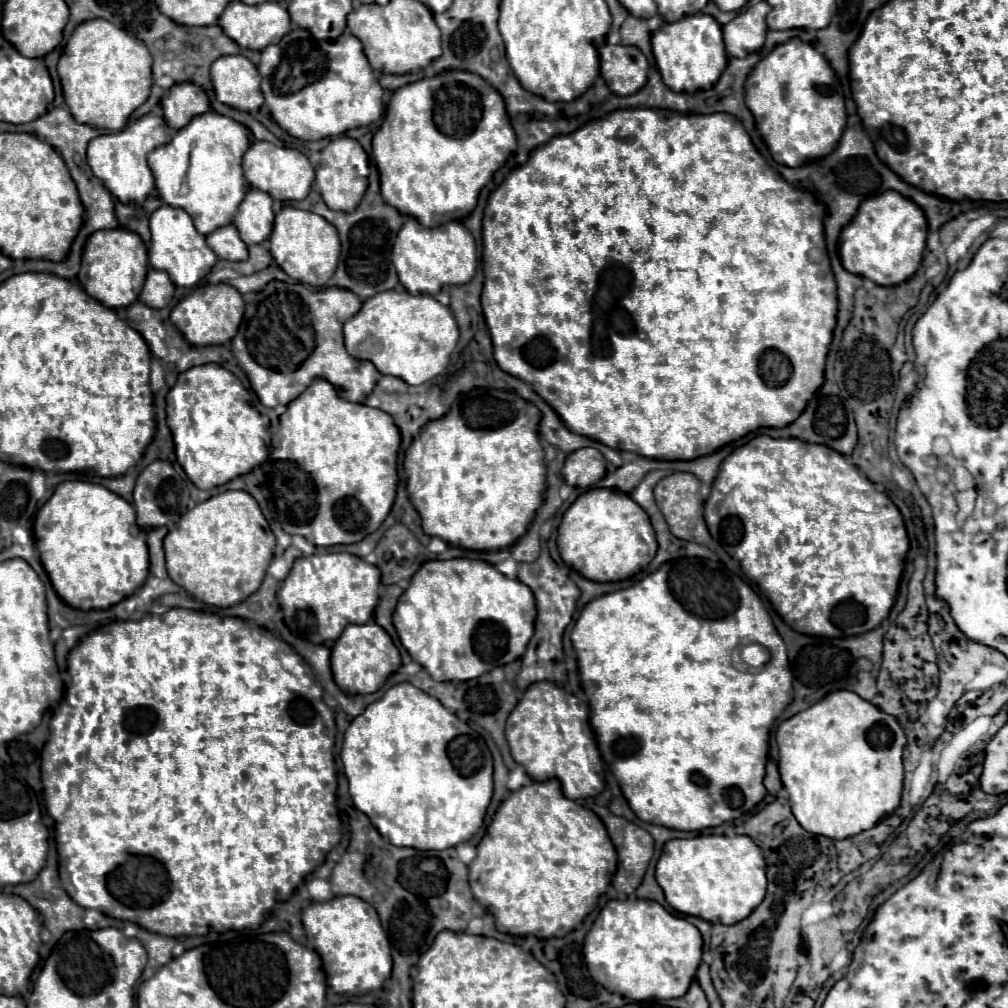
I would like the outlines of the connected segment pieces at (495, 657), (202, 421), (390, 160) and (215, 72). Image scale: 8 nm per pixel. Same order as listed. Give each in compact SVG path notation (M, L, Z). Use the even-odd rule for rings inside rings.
M449 559L427 561L421 565L397 601L393 625L411 659L423 665L435 681L469 681L483 673L489 673L495 667L503 667L519 659L525 653L529 639L533 637L535 617L535 597L525 583L507 579L485 561Z
M215 363L193 367L177 377L175 387L167 393L167 425L173 433L177 461L199 489L213 489L239 475L245 475L253 467L261 465L271 453L271 433L267 417L251 405L249 393L241 385L241 381Z
M445 71L445 73L439 73L439 75L431 77L431 79L421 79L421 81L409 83L405 87L399 87L393 93L393 97L391 97L391 101L387 105L387 113L385 113L383 125L379 127L379 131L373 137L373 159L375 159L377 169L379 169L383 199L391 207L395 207L399 213L415 217L425 227L437 227L437 225L443 225L443 223L449 223L449 221L461 221L461 219L465 219L475 209L479 191L487 185L487 181L491 181L493 173L507 161L507 157L511 153L515 153L515 149L517 149L517 137L515 137L513 127L511 127L509 115L505 111L503 97L483 77L479 77L475 73L469 73L469 71Z
M225 55L211 65L215 95L221 103L239 111L257 113L263 105L261 75L243 55Z

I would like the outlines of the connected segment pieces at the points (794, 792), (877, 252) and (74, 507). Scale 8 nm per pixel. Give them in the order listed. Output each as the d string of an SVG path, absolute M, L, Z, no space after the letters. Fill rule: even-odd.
M835 691L829 693L825 699L821 699L819 703L811 705L809 709L797 713L795 717L783 721L777 729L777 745L779 745L779 773L781 773L781 781L786 793L788 793L788 801L791 803L791 809L795 807L795 819L799 821L799 825L815 835L825 835L829 839L847 839L851 835L857 835L865 829L871 829L873 825L877 825L881 821L883 815L891 815L901 801L901 787L903 787L903 761L901 761L901 753L905 747L907 739L903 729L899 727L897 719L883 713L881 709L877 709L875 705L871 705L869 701L863 701L857 693L851 691Z
M881 193L865 199L855 219L841 231L841 263L849 273L871 279L877 285L899 285L921 265L927 237L927 219L919 205L901 193Z
M63 481L57 485L51 499L39 509L35 517L33 535L37 551L41 555L41 563L49 573L53 589L63 603L83 611L109 609L145 583L149 571L149 553L145 533L137 527L135 517L137 515L133 505L123 497L111 493L103 485L83 481Z

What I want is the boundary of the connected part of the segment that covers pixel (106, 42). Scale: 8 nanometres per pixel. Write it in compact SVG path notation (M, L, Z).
M91 19L91 21L77 25L77 29L73 31L71 39L65 45L65 55L61 55L59 65L57 65L65 103L71 111L71 115L75 117L75 121L87 123L87 125L99 127L99 129L121 131L127 125L129 115L139 105L143 105L151 93L151 85L153 85L151 63L153 63L153 57L151 57L147 45L143 41L127 35L123 29L115 27L113 23L109 23L105 19Z

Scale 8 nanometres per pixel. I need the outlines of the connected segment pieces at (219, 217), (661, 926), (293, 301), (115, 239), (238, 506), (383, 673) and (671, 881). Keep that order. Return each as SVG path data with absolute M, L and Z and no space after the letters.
M215 111L193 117L185 129L179 129L171 143L161 145L149 153L149 167L155 177L159 197L171 207L185 209L201 235L225 227L233 221L237 205L245 197L245 177L241 161L249 149L249 129L231 117Z
M649 899L609 901L593 921L583 947L591 977L607 991L631 1001L683 997L695 979L701 953L699 929Z
M271 281L263 291L245 295L245 317L239 327L239 333L233 337L231 351L239 367L247 373L251 389L257 393L259 401L265 407L287 405L311 385L315 377L323 377L329 383L341 389L341 397L353 403L363 403L365 397L373 391L377 377L381 373L371 361L359 361L351 357L343 343L343 323L351 319L361 309L361 299L347 289L327 287L327 289L309 289L307 285L295 283L287 285L283 281Z
M103 229L89 237L77 279L93 299L101 301L111 309L119 309L139 299L147 269L147 247L137 233L127 229Z
M225 491L189 509L165 537L169 577L195 599L231 607L253 595L273 559L275 535L257 501L245 491Z
M377 623L347 625L331 651L331 671L341 691L349 695L375 693L383 687L387 677L401 667L401 655L391 637Z
M697 835L693 839L671 839L663 845L655 877L667 903L675 911L723 925L743 921L763 901L767 891L761 849L745 835Z

